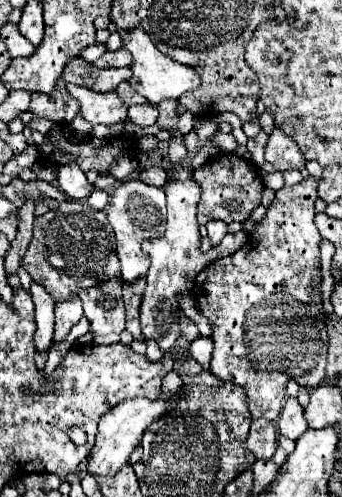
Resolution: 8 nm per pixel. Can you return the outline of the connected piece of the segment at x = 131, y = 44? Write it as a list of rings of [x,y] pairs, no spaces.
[[[134,29],[128,33],[126,41],[124,41],[124,47],[132,53],[134,61],[130,65],[132,69],[132,77],[130,77],[130,83],[132,87],[142,95],[146,97],[150,103],[160,103],[164,99],[178,99],[180,95],[188,93],[188,91],[194,91],[198,89],[200,81],[198,81],[198,73],[194,73],[194,69],[190,69],[190,65],[184,65],[184,63],[178,63],[174,59],[170,59],[168,55],[160,53],[154,43],[150,41],[150,37],[146,37],[146,33],[142,29]]]

